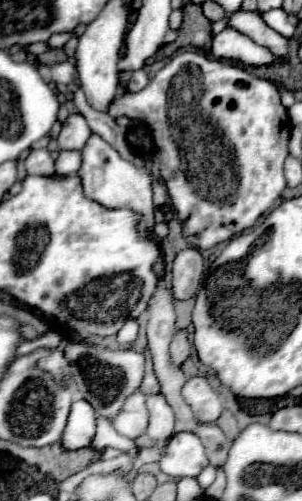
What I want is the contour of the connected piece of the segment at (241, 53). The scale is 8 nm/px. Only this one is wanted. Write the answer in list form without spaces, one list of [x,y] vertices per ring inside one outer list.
[[[226,28],[214,36],[212,56],[238,60],[250,66],[264,66],[264,64],[276,62],[276,56],[270,54],[270,50],[266,50],[264,46],[258,46],[252,38],[246,38],[246,34],[234,28]]]

